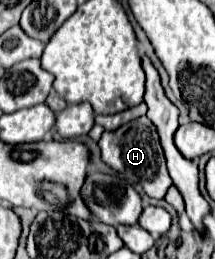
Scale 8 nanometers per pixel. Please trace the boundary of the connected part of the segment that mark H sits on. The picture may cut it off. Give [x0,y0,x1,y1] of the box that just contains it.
[95,104,173,200]

